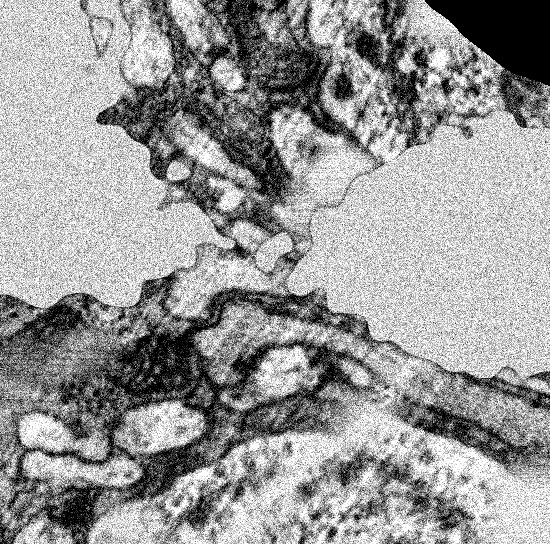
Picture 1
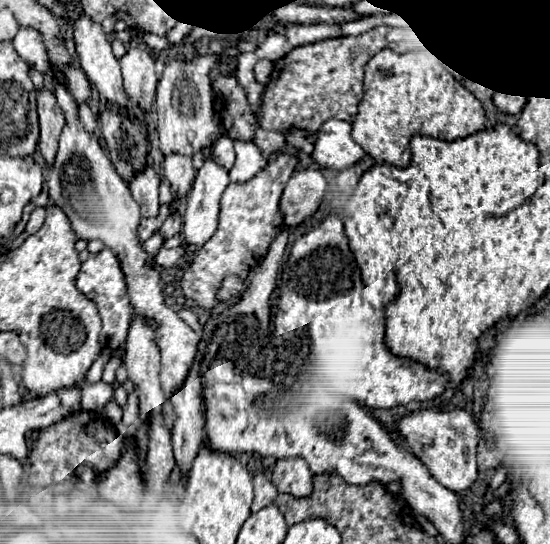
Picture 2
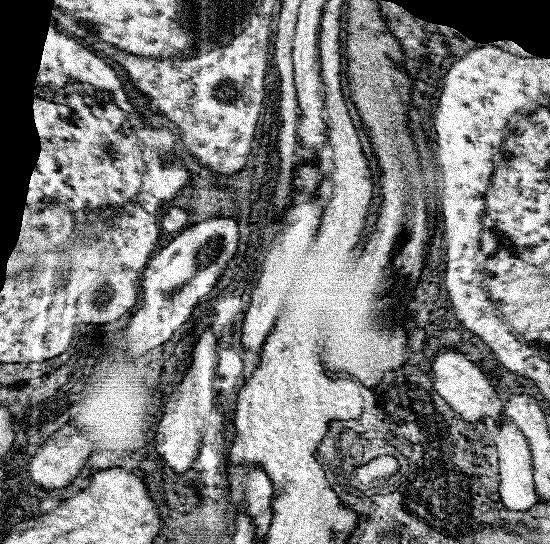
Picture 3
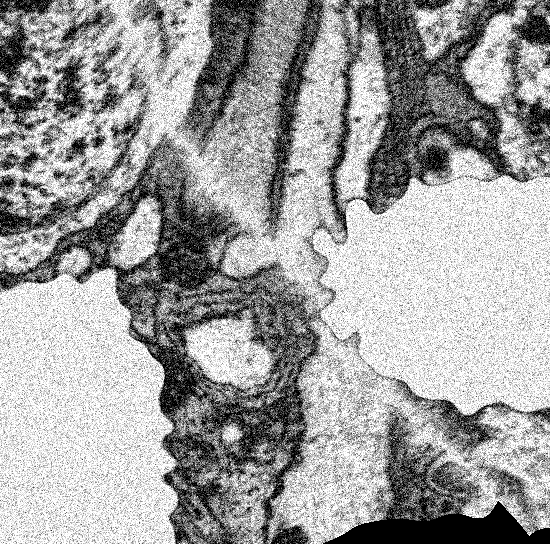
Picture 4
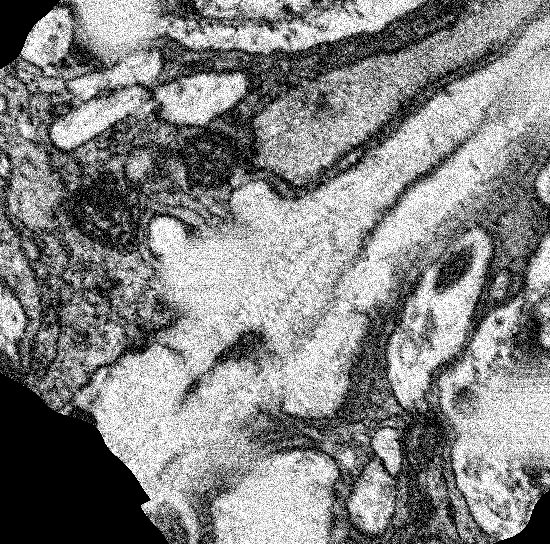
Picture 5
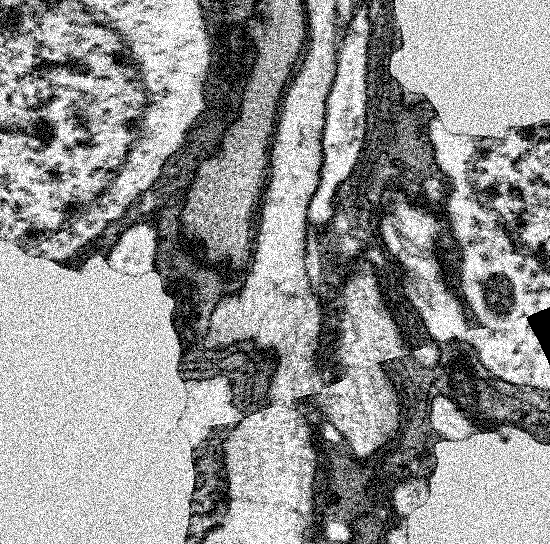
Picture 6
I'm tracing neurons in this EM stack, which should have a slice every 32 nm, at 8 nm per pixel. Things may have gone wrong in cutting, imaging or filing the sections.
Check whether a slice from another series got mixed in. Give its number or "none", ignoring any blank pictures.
2

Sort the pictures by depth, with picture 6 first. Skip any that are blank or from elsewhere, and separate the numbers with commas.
6, 4, 5, 3, 1

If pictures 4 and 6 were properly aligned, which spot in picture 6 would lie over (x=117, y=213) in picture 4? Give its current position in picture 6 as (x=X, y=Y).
(x=98, y=248)

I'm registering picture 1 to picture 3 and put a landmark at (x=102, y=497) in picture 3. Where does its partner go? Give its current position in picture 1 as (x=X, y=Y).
(x=149, y=35)

